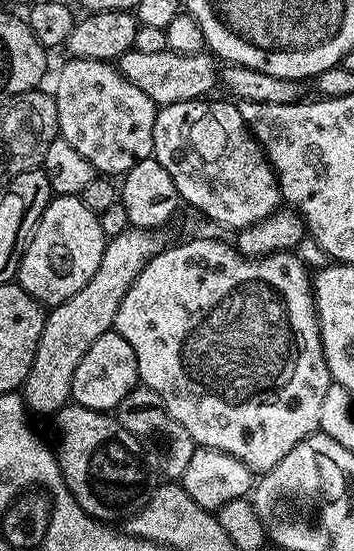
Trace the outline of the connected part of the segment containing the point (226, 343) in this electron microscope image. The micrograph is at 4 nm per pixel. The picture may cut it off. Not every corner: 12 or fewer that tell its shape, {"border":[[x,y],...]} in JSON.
{"border":[[195,236],[113,324],[198,446],[274,469],[331,384],[296,252]]}

